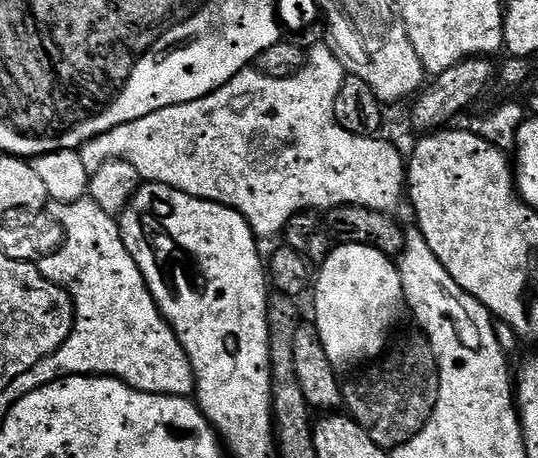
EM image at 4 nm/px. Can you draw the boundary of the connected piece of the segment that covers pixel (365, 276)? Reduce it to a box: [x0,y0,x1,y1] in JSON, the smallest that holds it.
[312,243,404,369]

